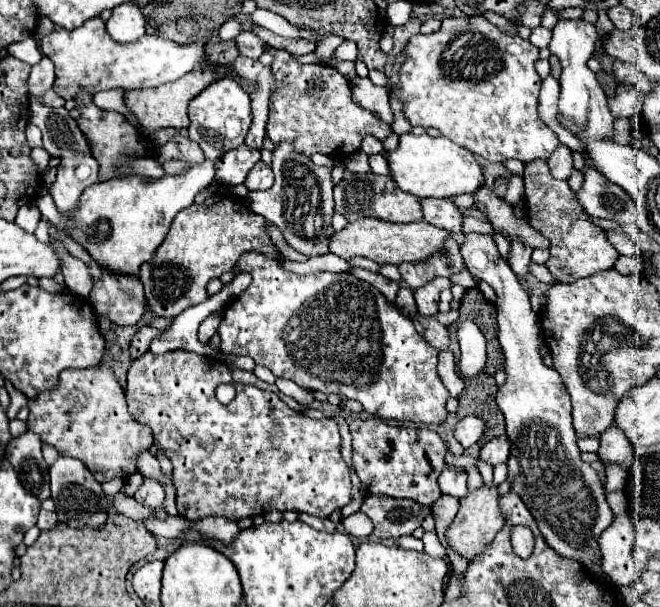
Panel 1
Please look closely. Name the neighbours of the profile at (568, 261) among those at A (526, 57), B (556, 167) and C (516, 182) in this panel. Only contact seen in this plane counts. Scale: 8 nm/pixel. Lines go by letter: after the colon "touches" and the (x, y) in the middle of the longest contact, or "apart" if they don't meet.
A: touches (535, 159)
B: touches (551, 173)
C: touches (524, 188)

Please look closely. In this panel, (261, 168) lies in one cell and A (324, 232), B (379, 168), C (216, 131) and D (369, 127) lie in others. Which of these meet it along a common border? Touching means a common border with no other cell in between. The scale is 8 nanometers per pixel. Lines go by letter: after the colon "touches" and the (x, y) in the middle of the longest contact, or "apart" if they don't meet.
A: touches (273, 181)
B: apart
C: apart
D: apart

